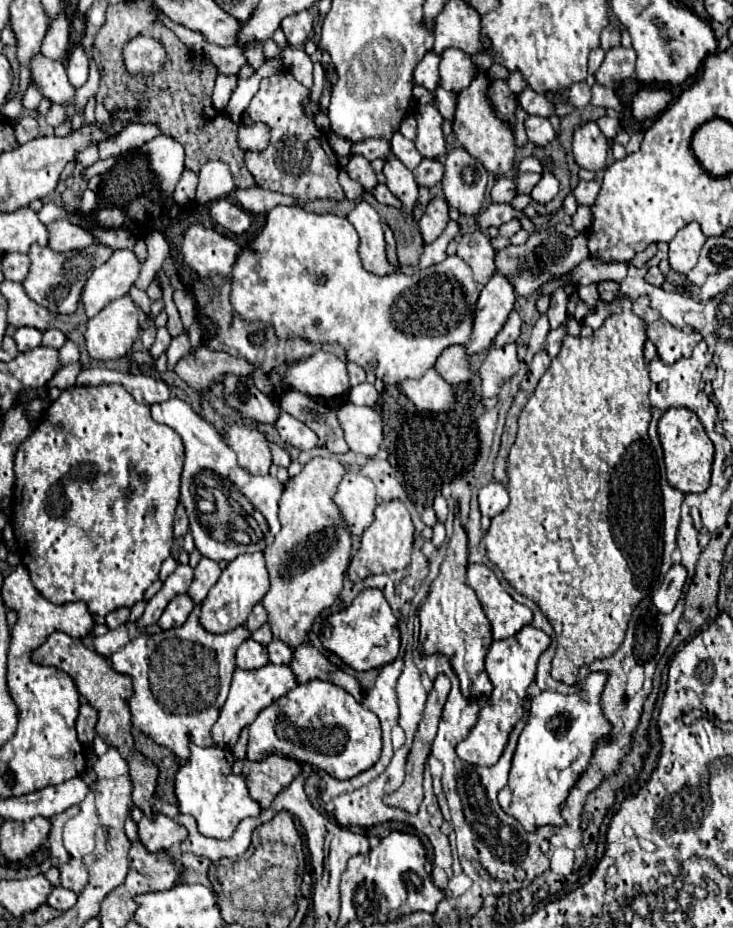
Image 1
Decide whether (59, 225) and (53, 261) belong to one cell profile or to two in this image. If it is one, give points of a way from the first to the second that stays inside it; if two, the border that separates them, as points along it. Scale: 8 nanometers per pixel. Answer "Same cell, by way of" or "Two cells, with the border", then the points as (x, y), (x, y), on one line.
Two cells, with the border (48, 245), (50, 248), (52, 248), (52, 250), (61, 253), (69, 252), (70, 250), (81, 250), (84, 248), (88, 248)

